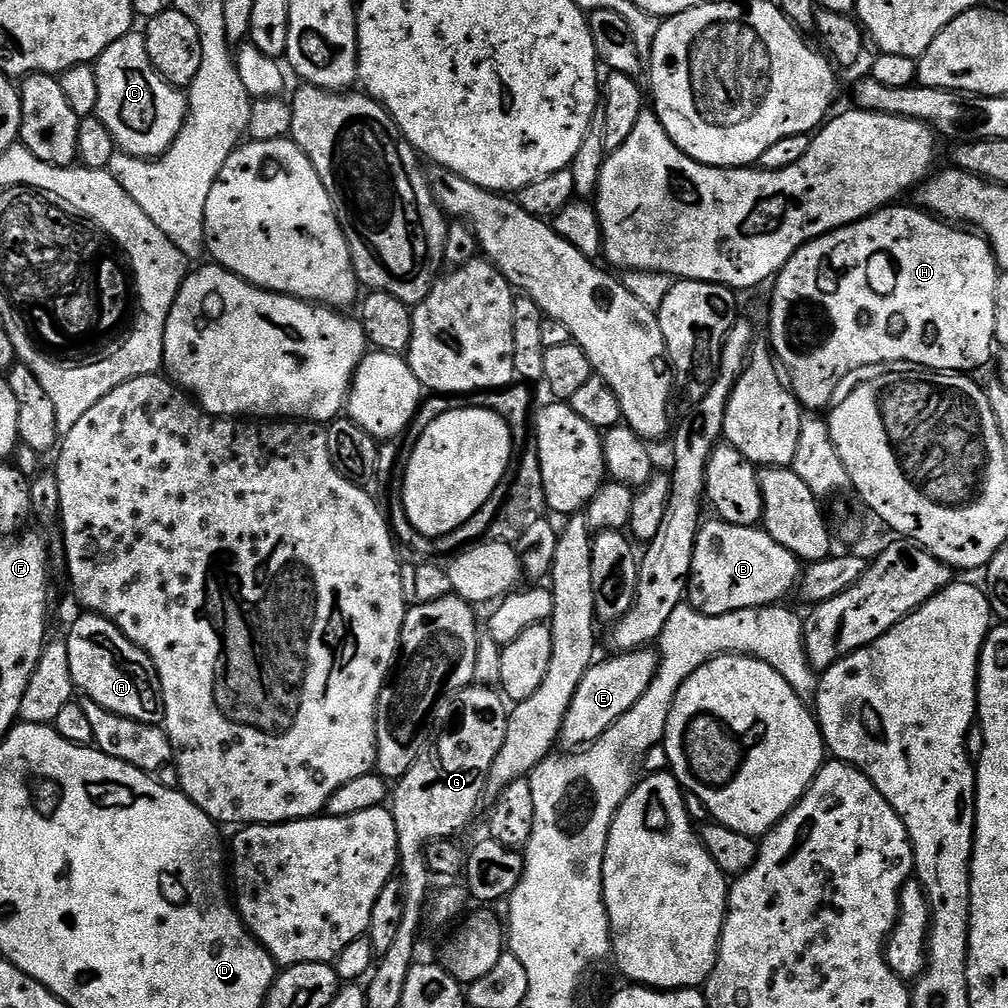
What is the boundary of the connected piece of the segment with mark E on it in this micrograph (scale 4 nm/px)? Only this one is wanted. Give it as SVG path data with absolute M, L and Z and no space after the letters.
M651 647L635 648L633 652L621 652L613 657L613 660L594 662L590 670L582 674L582 682L578 682L574 698L570 698L570 710L566 710L560 730L558 740L568 747L565 749L587 748L602 738L602 734L606 734L606 730L610 730L610 726L614 726L614 722L618 722L618 718L622 718L622 714L626 714L626 710L630 710L630 706L634 706L642 694L646 694L660 665L660 657Z

